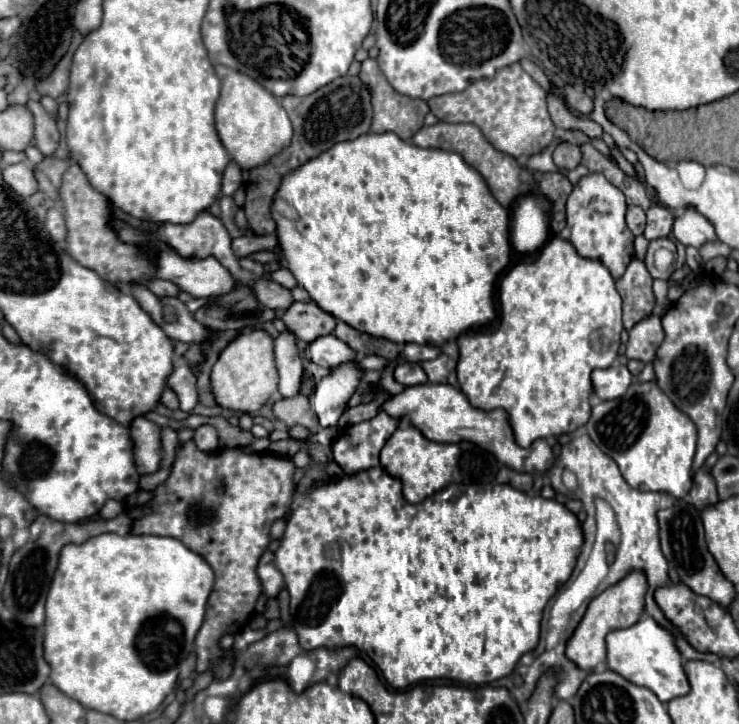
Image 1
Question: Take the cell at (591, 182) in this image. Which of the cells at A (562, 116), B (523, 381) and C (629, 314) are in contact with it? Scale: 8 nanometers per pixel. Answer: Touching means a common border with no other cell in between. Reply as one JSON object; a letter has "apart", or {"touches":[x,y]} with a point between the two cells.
{"A":"apart","B":{"touches":[591,257]},"C":{"touches":[625,269]}}

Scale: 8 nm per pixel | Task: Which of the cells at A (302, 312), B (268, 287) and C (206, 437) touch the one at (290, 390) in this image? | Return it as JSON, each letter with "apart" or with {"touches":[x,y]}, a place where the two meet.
{"A":{"touches":[292,333]},"B":"apart","C":"apart"}

